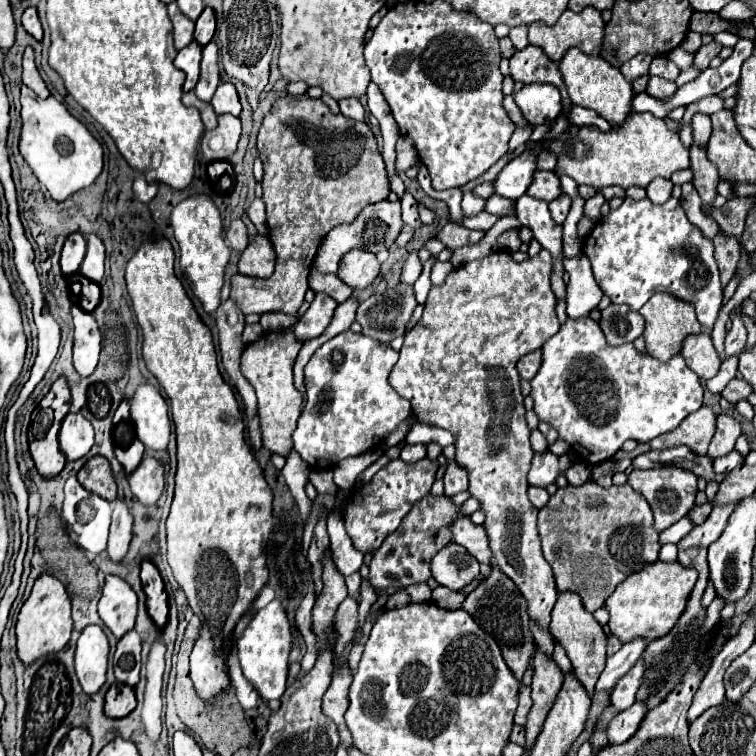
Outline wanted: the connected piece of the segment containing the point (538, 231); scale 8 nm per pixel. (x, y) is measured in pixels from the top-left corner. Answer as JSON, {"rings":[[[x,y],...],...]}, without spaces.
{"rings":[[[523,194],[517,198],[517,220],[527,226],[537,242],[547,248],[553,256],[553,272],[551,272],[551,286],[557,298],[565,296],[565,282],[563,282],[563,226],[551,220],[547,202],[531,198]]]}

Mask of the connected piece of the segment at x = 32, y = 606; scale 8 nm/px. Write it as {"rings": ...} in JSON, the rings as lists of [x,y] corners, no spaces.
{"rings":[[[49,574],[39,576],[33,584],[33,590],[31,590],[27,602],[23,604],[23,608],[19,612],[19,620],[17,620],[17,628],[15,628],[17,656],[23,662],[23,666],[33,664],[41,656],[63,650],[71,638],[71,628],[73,628],[71,600],[65,592],[65,586]]]}

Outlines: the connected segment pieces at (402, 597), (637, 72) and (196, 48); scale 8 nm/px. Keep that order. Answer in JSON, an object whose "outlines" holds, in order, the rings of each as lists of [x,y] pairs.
{"outlines":[[[[399,590],[393,595],[389,596],[385,607],[387,609],[401,608],[411,602],[410,596],[405,590]]],[[[645,56],[643,60],[629,60],[621,66],[621,74],[625,76],[627,82],[633,82],[641,76],[647,76],[649,74],[649,64],[651,64],[651,56]]],[[[195,40],[177,52],[175,66],[187,74],[187,80],[183,86],[185,92],[193,90],[199,80],[199,62],[201,62],[201,46]]]]}

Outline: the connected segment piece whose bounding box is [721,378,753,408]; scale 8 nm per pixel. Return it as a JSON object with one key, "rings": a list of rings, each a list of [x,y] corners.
{"rings":[[[733,378],[733,380],[725,386],[725,390],[721,392],[721,396],[727,398],[729,404],[735,408],[735,404],[737,404],[739,400],[745,400],[751,392],[753,392],[753,390],[749,388],[749,384],[747,384],[743,378]]]}

